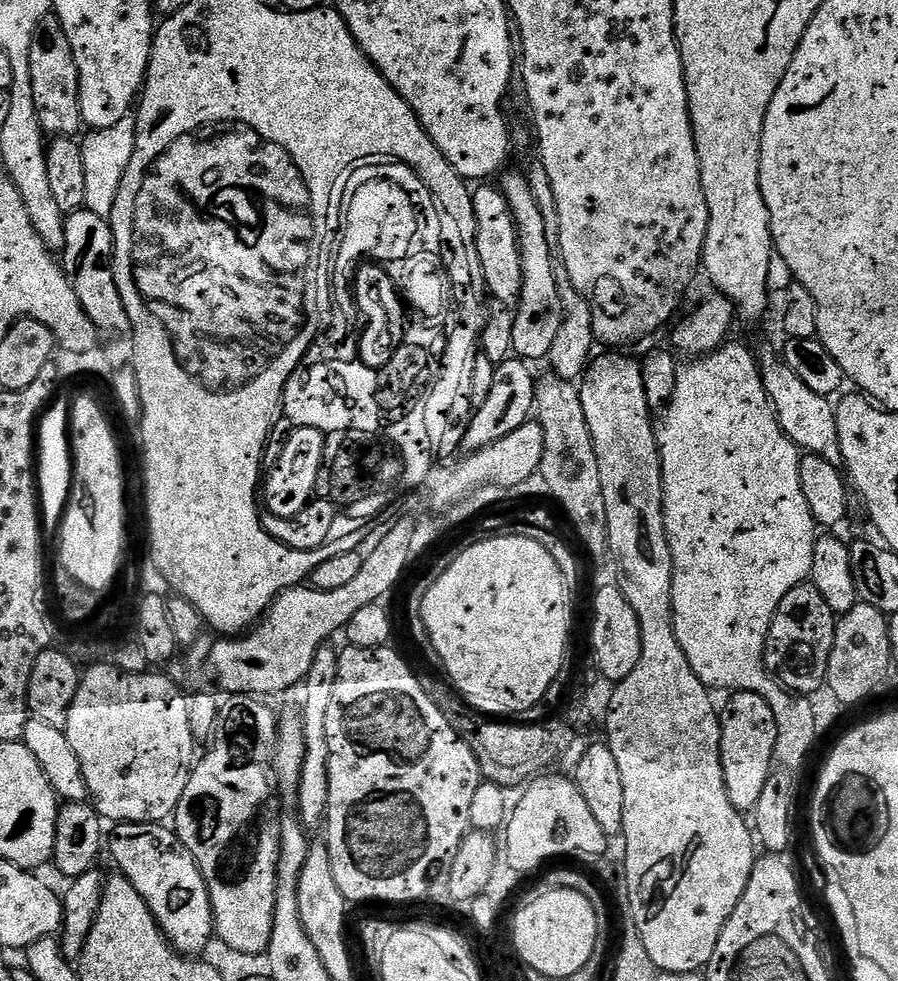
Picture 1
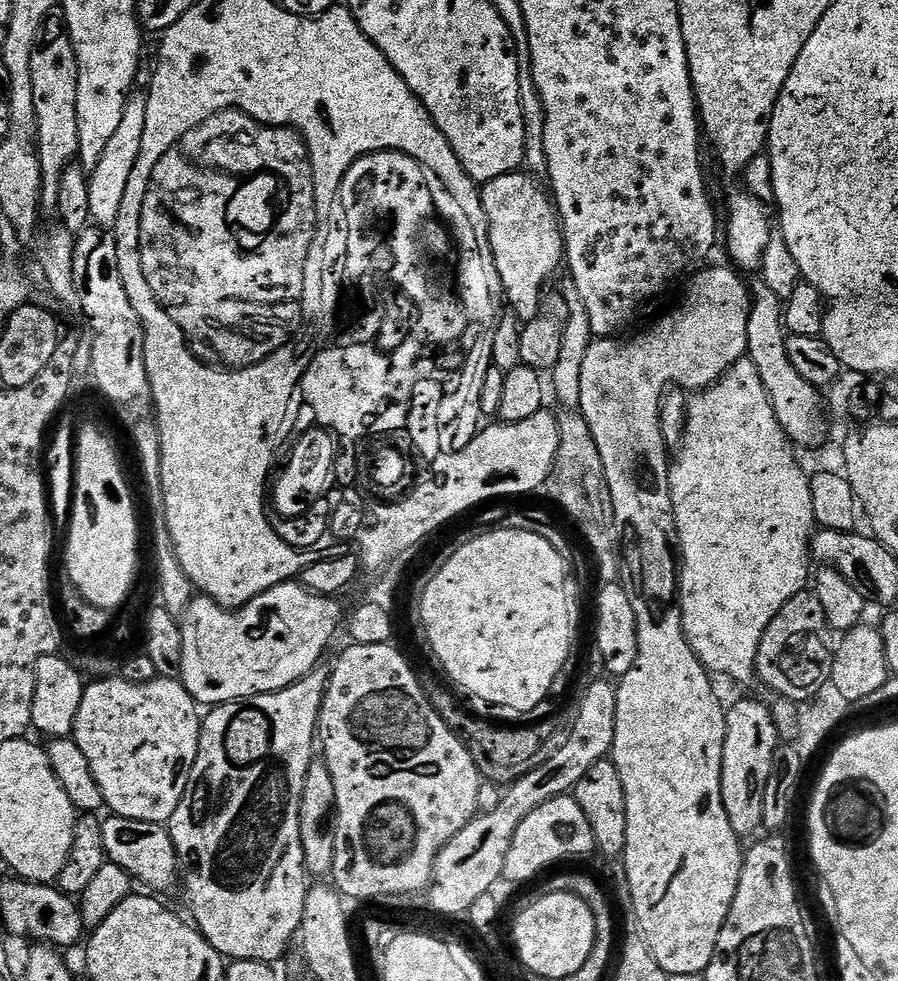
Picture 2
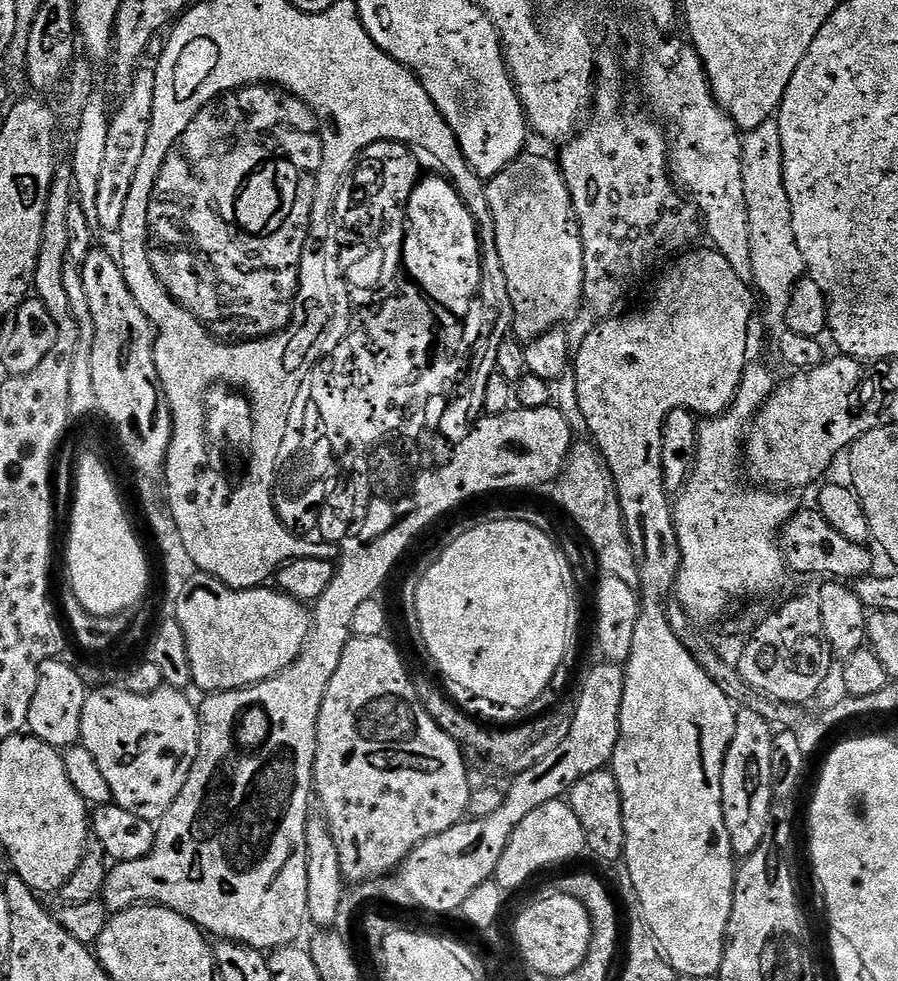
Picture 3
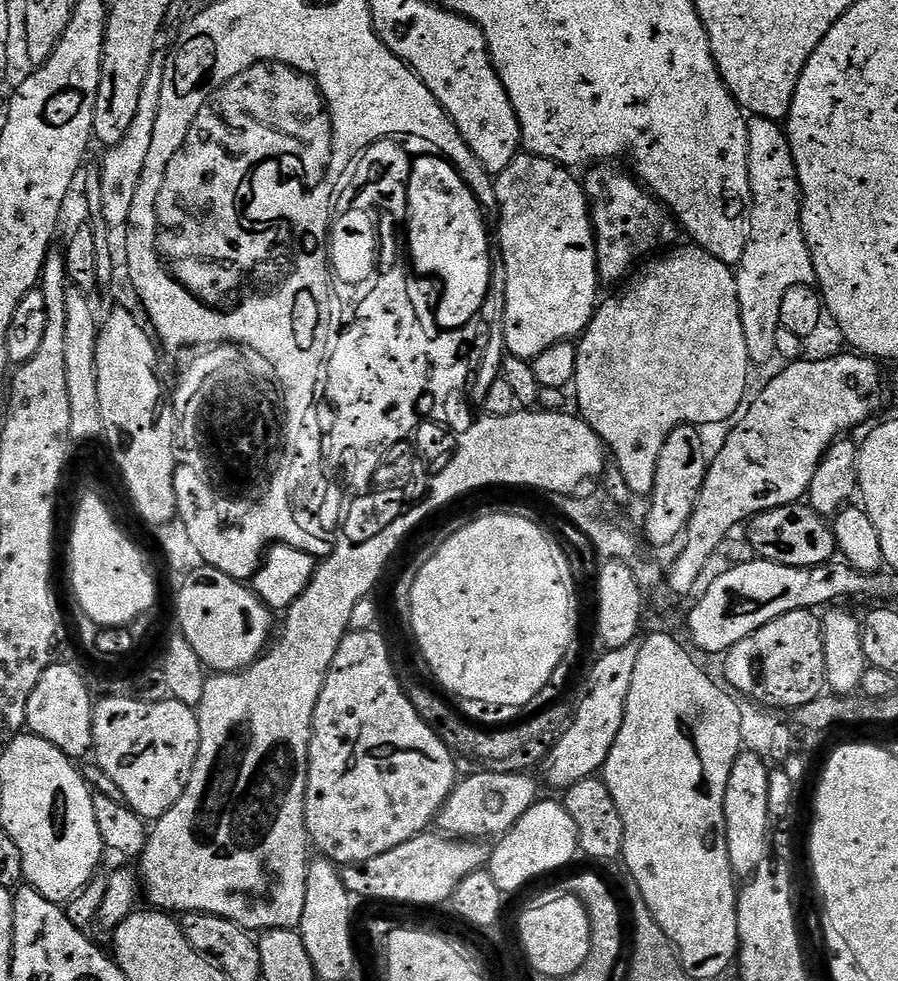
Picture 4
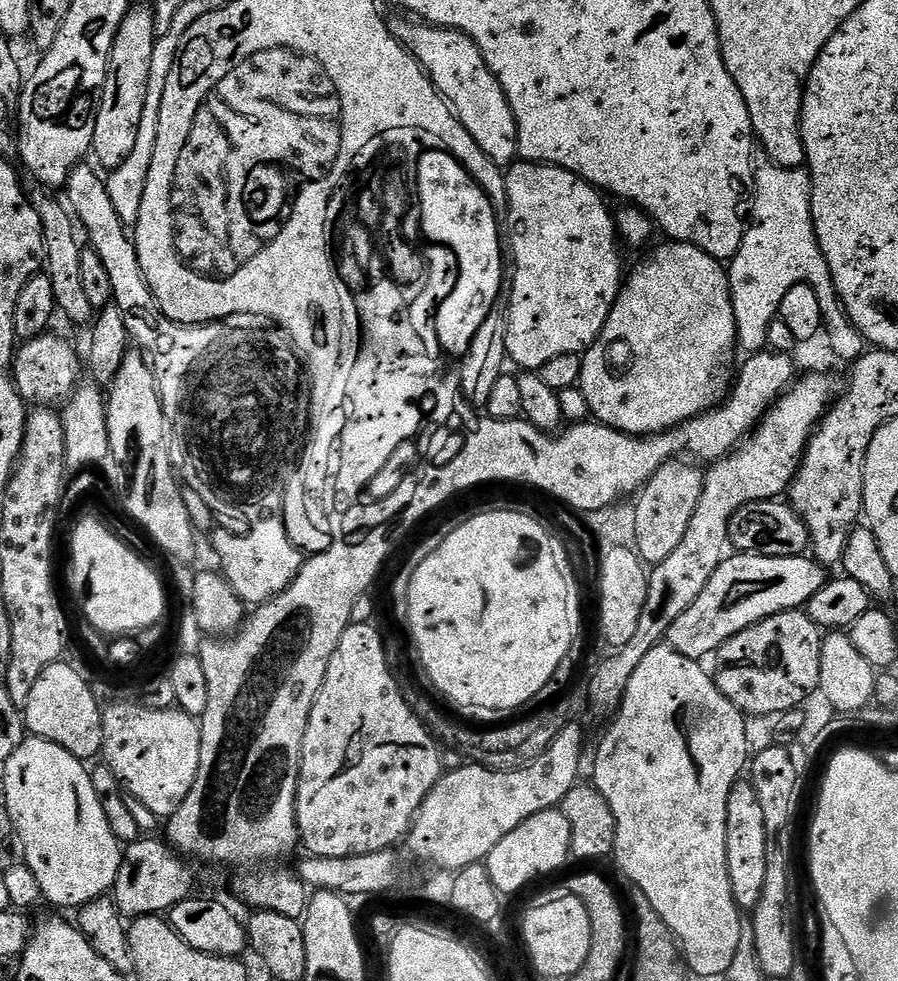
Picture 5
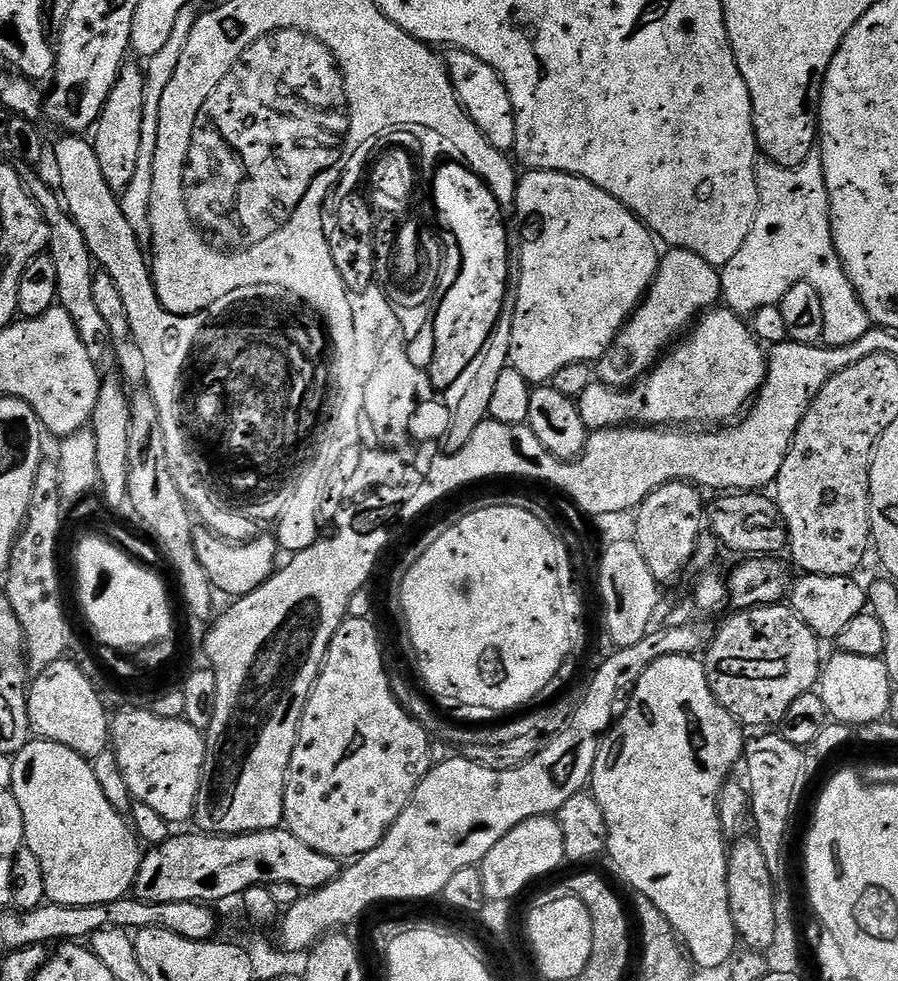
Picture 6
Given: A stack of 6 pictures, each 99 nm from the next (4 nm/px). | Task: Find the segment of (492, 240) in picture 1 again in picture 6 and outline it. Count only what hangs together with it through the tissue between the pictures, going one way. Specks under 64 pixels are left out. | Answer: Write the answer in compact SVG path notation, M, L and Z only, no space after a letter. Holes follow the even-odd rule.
M525 171L516 182L514 215L520 223L520 281L517 284L515 281L514 284L516 309L512 315L508 363L514 370L518 370L518 374L525 376L529 384L547 385L554 378L554 374L558 374L558 370L562 370L565 366L572 366L574 362L592 364L603 358L614 338L624 329L626 321L632 317L632 311L648 293L648 288L656 277L662 252L661 249L656 249L657 237L652 235L651 230L630 209L622 206L618 198L606 194L606 190L598 190L598 186L594 186L594 182L586 182L586 178L578 178L565 172Z

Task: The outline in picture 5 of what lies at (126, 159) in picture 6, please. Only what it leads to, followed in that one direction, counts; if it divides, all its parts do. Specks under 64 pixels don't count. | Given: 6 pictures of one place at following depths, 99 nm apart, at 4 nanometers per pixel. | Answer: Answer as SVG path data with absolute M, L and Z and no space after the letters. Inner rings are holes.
M133 3L128 9L126 18L122 18L122 26L118 26L118 34L114 37L114 46L110 50L108 60L108 77L100 92L100 104L96 107L94 122L94 138L92 139L91 155L96 156L104 170L122 166L126 157L134 150L134 142L138 139L138 125L142 122L142 110L146 107L146 85L150 79L150 57L154 54L156 31L152 25L152 9L147 3Z

